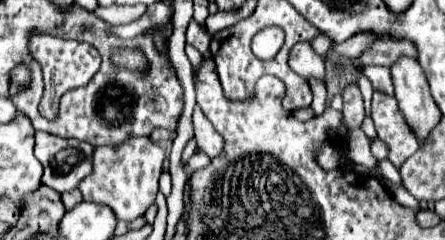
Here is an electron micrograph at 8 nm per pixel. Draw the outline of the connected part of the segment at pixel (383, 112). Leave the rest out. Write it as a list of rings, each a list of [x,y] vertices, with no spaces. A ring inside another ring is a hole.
[[[375,91],[371,101],[371,118],[374,122],[377,135],[389,147],[387,159],[399,169],[419,147],[417,139],[407,127],[403,115],[397,109],[397,101],[391,95],[383,95]],[[375,102],[375,116],[373,104]]]

